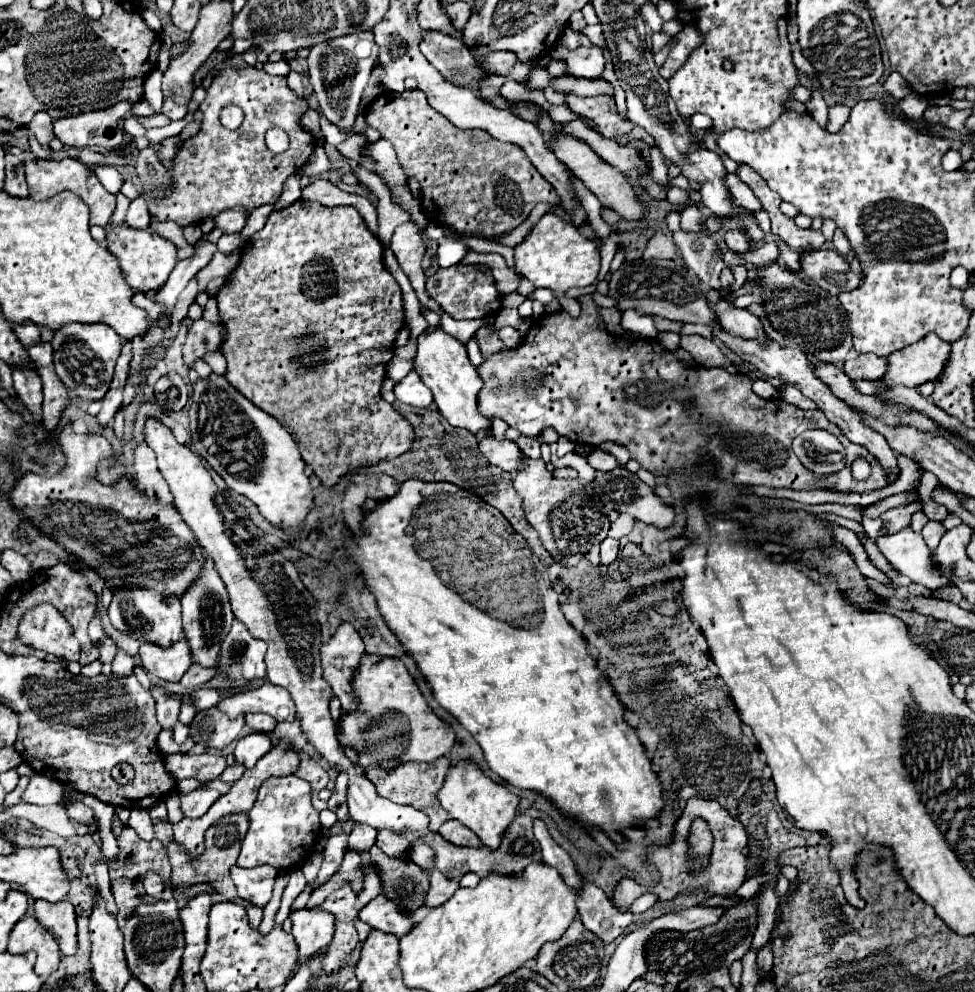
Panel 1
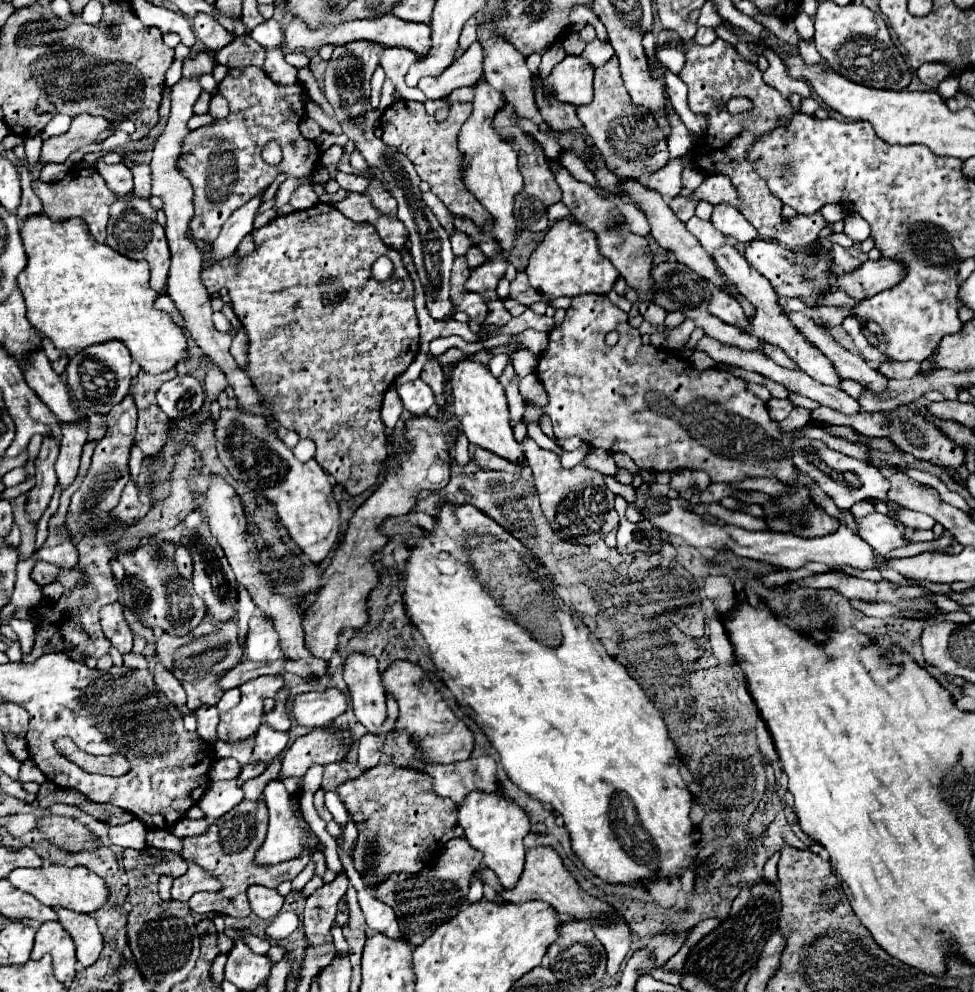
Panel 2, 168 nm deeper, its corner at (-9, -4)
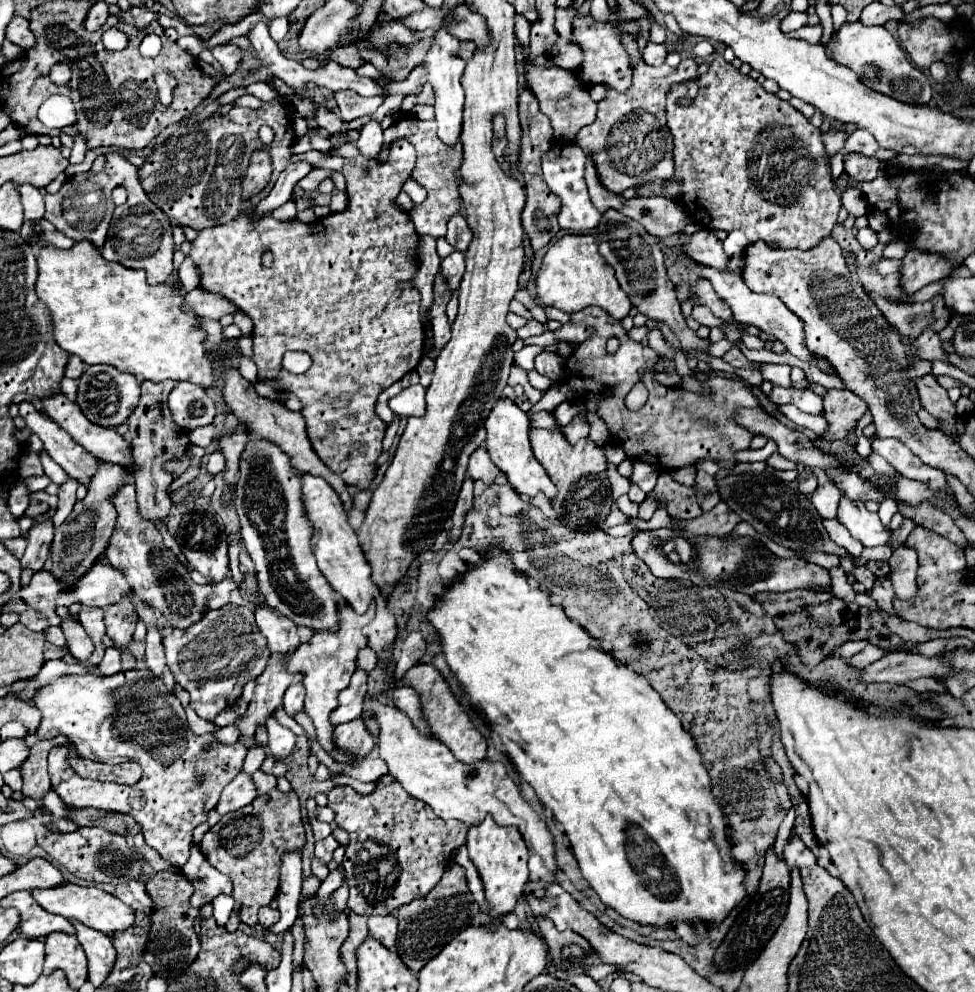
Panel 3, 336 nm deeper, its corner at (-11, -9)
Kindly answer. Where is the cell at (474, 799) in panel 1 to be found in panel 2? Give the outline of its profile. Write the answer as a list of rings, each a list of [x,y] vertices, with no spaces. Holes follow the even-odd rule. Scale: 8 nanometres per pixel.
[[[473,792],[465,798],[465,804],[459,808],[459,824],[465,830],[465,838],[467,842],[479,850],[483,854],[483,864],[495,872],[495,876],[499,878],[501,886],[505,890],[513,888],[519,882],[519,876],[523,872],[523,862],[525,862],[525,846],[523,846],[523,838],[529,834],[529,816],[523,808],[519,808],[515,802],[503,798],[503,796],[485,796],[483,792]]]

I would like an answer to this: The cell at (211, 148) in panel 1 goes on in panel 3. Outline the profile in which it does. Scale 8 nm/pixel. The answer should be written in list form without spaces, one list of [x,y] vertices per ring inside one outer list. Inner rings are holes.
[[[279,99],[267,101],[259,109],[231,109],[227,115],[215,115],[195,125],[191,137],[189,127],[173,127],[165,147],[155,151],[139,169],[139,179],[151,201],[167,213],[171,223],[193,227],[197,231],[217,227],[237,219],[249,205],[257,205],[257,201],[271,191],[271,187],[265,187],[259,195],[253,195],[249,201],[245,201],[241,183],[251,159],[251,151],[269,151],[275,163],[275,175],[279,175],[281,167],[289,163],[293,139],[289,109]],[[261,125],[269,125],[275,131],[275,141],[271,147],[265,147],[259,141],[257,131]]]

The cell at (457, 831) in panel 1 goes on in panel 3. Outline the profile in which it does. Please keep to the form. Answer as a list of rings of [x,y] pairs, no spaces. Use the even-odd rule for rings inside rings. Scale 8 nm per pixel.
[[[451,863],[431,893],[427,897],[419,897],[413,903],[401,905],[397,909],[399,917],[399,935],[397,935],[397,953],[403,959],[403,963],[417,973],[429,959],[433,959],[443,945],[447,945],[459,931],[471,925],[473,921],[473,909],[469,909],[469,903],[473,903],[473,895],[467,895],[467,879],[465,869],[457,863]]]

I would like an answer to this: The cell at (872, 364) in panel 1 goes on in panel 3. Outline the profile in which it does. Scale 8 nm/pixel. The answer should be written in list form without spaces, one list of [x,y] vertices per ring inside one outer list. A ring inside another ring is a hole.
[[[933,373],[917,377],[915,379],[919,397],[921,397],[921,405],[937,419],[945,421],[947,425],[943,425],[941,429],[949,435],[955,435],[955,421],[957,421],[957,413],[955,413],[955,405],[949,401],[947,391],[937,383],[937,377]]]

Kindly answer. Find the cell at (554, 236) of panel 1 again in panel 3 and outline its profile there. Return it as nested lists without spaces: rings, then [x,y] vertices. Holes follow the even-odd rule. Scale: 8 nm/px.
[[[573,233],[557,239],[543,257],[543,265],[535,275],[535,285],[537,301],[541,305],[551,305],[567,313],[579,311],[587,305],[599,305],[601,309],[611,313],[611,317],[623,319],[631,309],[631,301],[619,287],[613,267],[599,255],[597,241],[589,233]]]

